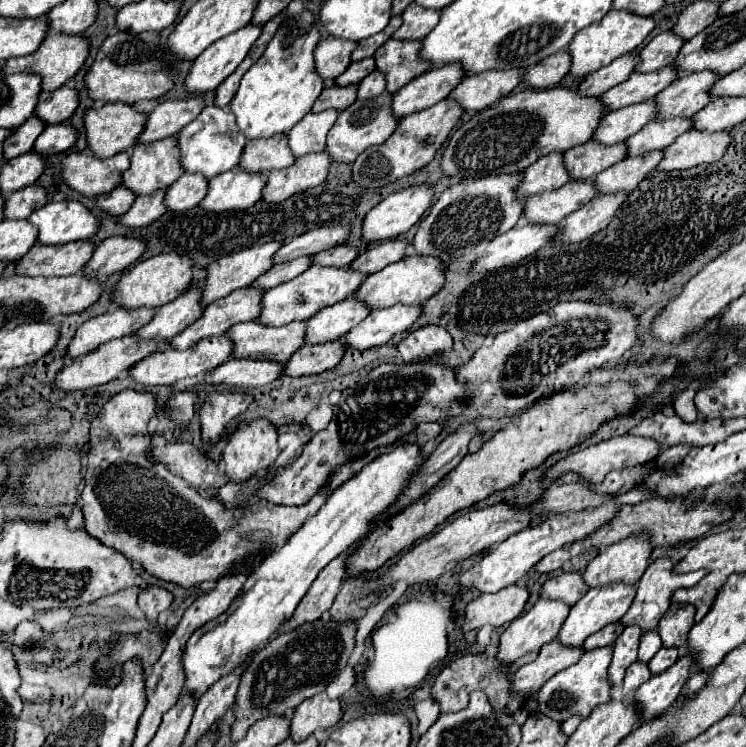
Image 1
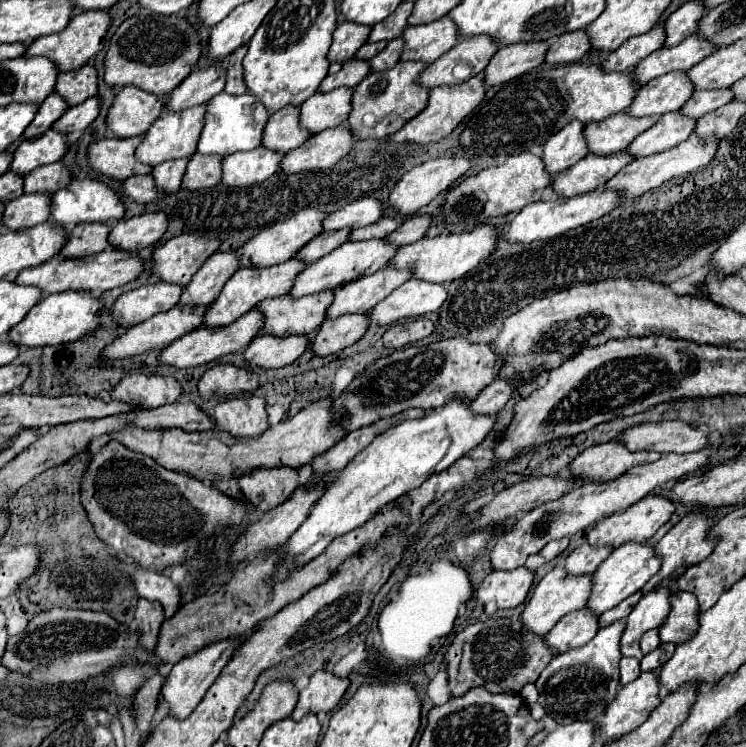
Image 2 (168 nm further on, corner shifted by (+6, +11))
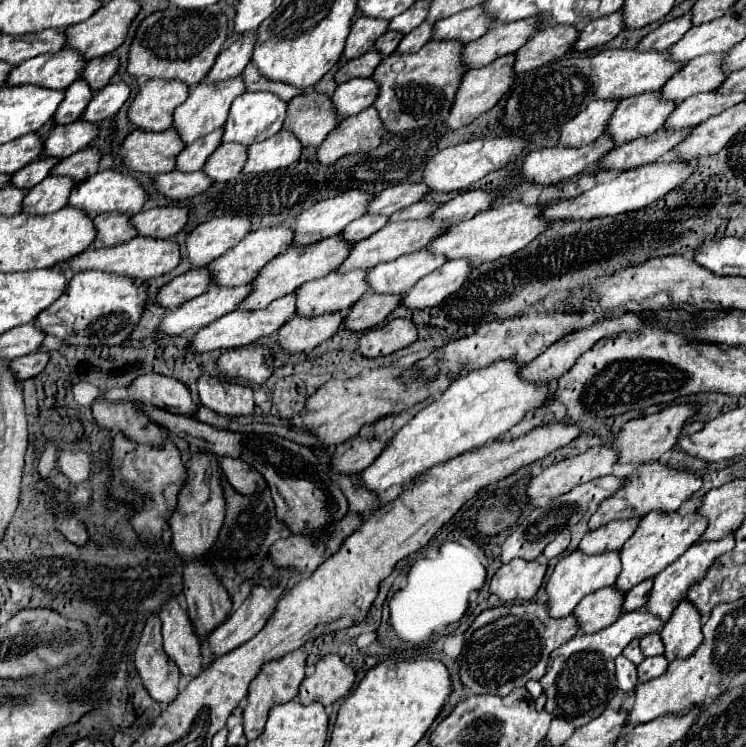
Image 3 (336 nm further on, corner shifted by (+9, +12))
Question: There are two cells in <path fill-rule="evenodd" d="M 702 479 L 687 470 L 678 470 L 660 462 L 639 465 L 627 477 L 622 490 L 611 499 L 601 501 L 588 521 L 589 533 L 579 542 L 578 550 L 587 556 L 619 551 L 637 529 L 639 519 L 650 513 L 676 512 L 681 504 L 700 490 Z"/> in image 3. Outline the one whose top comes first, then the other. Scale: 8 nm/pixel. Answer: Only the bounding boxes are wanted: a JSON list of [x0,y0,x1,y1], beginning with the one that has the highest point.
[[588,461,702,531],[578,519,639,556]]

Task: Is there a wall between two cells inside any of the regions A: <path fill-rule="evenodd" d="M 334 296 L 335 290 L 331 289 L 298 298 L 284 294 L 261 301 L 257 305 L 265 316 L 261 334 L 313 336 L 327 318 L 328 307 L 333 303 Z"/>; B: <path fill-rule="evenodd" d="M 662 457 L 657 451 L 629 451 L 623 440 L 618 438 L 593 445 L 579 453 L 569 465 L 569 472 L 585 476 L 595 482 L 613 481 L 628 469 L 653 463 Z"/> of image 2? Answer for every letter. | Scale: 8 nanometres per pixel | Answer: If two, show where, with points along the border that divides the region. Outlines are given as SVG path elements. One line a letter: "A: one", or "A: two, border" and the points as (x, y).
A: one
B: one

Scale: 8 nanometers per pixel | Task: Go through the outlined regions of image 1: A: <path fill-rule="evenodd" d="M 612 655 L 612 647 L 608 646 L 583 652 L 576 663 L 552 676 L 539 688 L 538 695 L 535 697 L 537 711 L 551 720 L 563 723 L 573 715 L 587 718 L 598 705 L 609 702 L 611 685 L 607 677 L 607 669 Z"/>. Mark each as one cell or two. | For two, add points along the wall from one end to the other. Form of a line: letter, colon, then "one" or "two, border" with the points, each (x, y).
A: one

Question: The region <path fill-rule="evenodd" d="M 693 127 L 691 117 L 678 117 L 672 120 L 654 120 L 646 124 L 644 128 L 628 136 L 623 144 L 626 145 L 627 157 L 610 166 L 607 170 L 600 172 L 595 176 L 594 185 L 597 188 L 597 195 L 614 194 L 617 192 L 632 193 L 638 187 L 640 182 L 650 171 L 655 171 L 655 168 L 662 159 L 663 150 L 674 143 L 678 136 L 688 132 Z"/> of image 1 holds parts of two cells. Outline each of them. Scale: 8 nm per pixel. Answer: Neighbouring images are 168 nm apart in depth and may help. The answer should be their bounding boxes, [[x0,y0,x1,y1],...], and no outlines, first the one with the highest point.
[[623,117,693,157],[593,149,663,195]]

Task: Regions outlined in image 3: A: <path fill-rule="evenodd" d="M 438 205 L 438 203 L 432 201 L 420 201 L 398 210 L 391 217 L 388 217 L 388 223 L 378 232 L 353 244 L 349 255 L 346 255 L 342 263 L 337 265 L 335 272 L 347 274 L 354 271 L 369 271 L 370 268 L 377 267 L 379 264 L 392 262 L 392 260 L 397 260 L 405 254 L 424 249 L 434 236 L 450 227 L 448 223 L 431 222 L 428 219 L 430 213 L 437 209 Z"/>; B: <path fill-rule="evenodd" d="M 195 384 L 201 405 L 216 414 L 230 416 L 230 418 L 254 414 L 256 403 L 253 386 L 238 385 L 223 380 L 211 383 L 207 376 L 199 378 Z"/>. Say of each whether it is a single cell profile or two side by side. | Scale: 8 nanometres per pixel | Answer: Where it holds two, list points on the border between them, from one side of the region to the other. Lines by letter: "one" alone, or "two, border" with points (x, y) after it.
A: two, border (427, 217), (400, 221), (393, 220), (388, 223)
B: one

